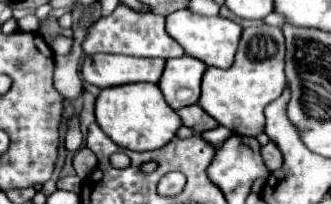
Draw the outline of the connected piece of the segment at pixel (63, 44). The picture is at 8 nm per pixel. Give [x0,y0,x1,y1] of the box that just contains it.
[51,35,73,55]

